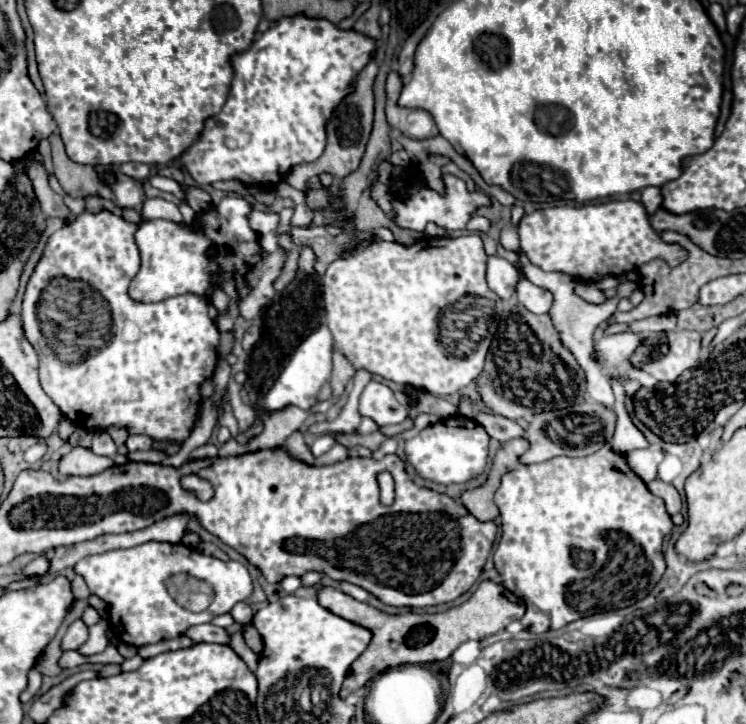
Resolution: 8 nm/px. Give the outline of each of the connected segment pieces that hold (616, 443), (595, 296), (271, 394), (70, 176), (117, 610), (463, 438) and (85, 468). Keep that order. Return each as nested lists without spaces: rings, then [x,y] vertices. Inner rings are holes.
[[[620,388],[620,392],[616,392],[616,404],[614,404],[614,412],[616,412],[616,432],[612,438],[612,448],[620,454],[626,454],[630,450],[636,448],[648,448],[650,442],[644,438],[644,434],[634,426],[628,408],[626,408],[626,392],[624,388]]]
[[[578,282],[576,284],[576,294],[582,300],[590,302],[590,304],[602,304],[602,302],[606,302],[606,294],[602,290],[598,290],[596,284],[592,284],[592,282]]]
[[[320,324],[300,346],[298,352],[290,358],[288,366],[282,370],[274,386],[266,392],[262,398],[262,408],[264,412],[274,412],[282,410],[286,406],[298,406],[302,410],[310,410],[314,402],[318,400],[328,400],[332,398],[332,388],[330,388],[330,374],[332,374],[332,350],[334,350],[334,338],[332,332]]]
[[[52,134],[52,160],[54,160],[54,176],[58,178],[62,190],[72,198],[86,198],[98,194],[98,174],[92,166],[76,164],[72,162],[66,152],[62,138],[58,134]]]
[[[148,542],[128,550],[110,550],[102,556],[86,556],[74,566],[90,592],[110,604],[110,626],[120,642],[132,644],[136,648],[156,644],[166,638],[176,638],[184,634],[190,626],[210,622],[214,616],[226,614],[234,604],[244,602],[254,586],[246,566],[240,562],[220,562],[218,558],[204,556],[188,546],[176,546],[166,542]],[[174,574],[190,574],[210,584],[214,590],[214,600],[204,612],[190,612],[182,608],[168,592],[168,580]]]
[[[458,414],[444,418],[424,428],[422,434],[406,440],[404,456],[406,462],[414,468],[414,472],[424,480],[444,486],[464,484],[484,472],[488,460],[488,444],[490,444],[490,436],[486,434],[486,430],[472,418]]]
[[[76,446],[66,456],[60,458],[58,472],[62,476],[92,476],[92,474],[100,474],[112,466],[114,466],[112,458],[96,456],[92,450]]]

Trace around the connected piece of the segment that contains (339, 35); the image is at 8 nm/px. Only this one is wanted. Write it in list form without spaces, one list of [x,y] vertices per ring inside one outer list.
[[[306,16],[282,18],[260,34],[252,46],[232,58],[236,78],[228,100],[220,114],[206,120],[200,140],[196,140],[182,156],[180,164],[198,184],[218,180],[242,180],[244,184],[276,186],[292,166],[316,160],[326,146],[326,124],[332,110],[352,90],[356,74],[368,64],[374,42],[356,32],[342,32],[328,20],[312,20]]]

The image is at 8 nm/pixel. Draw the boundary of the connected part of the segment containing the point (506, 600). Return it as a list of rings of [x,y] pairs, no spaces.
[[[484,580],[478,586],[478,590],[464,604],[448,608],[444,612],[436,612],[436,614],[406,612],[406,614],[390,616],[390,614],[386,614],[386,612],[366,604],[366,602],[354,600],[352,596],[344,594],[336,588],[322,588],[318,592],[318,602],[324,608],[332,610],[334,614],[338,614],[350,622],[356,622],[374,634],[370,646],[352,664],[350,674],[344,680],[344,688],[348,688],[350,692],[364,688],[374,674],[378,674],[390,666],[446,660],[462,642],[482,640],[486,636],[492,636],[492,634],[504,630],[510,622],[520,620],[526,612],[526,606],[522,600],[510,596],[502,584],[496,584],[492,580]]]

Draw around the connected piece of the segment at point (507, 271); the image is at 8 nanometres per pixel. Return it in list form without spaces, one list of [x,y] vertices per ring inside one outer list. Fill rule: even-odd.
[[[490,256],[488,258],[488,286],[502,298],[508,300],[516,292],[516,282],[520,280],[518,268],[510,262],[506,262],[500,256]]]

